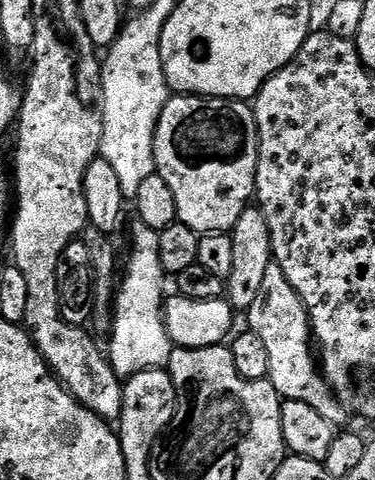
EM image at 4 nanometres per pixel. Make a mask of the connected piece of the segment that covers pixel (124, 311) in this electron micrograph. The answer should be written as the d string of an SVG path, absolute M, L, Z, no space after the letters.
M132 223L131 253L127 256L127 269L122 269L121 283L113 301L113 319L109 339L109 359L120 378L141 374L141 370L166 368L171 361L173 345L163 321L165 273L159 253L159 234L149 226Z

